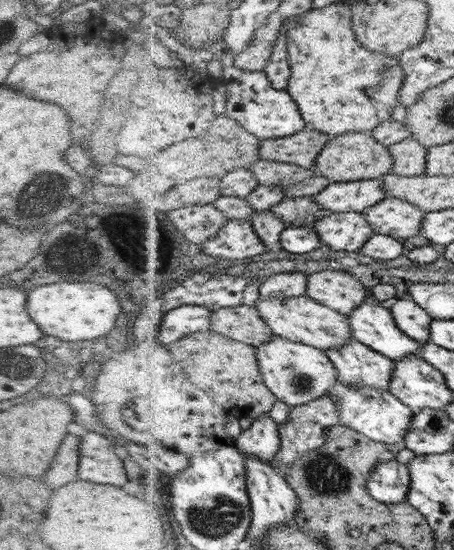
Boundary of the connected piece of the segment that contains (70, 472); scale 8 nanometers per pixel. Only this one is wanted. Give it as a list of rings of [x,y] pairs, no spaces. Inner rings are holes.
[[[67,433],[61,444],[62,446],[57,450],[56,462],[53,462],[54,468],[46,472],[46,482],[52,488],[60,488],[68,484],[78,474],[81,438]]]

